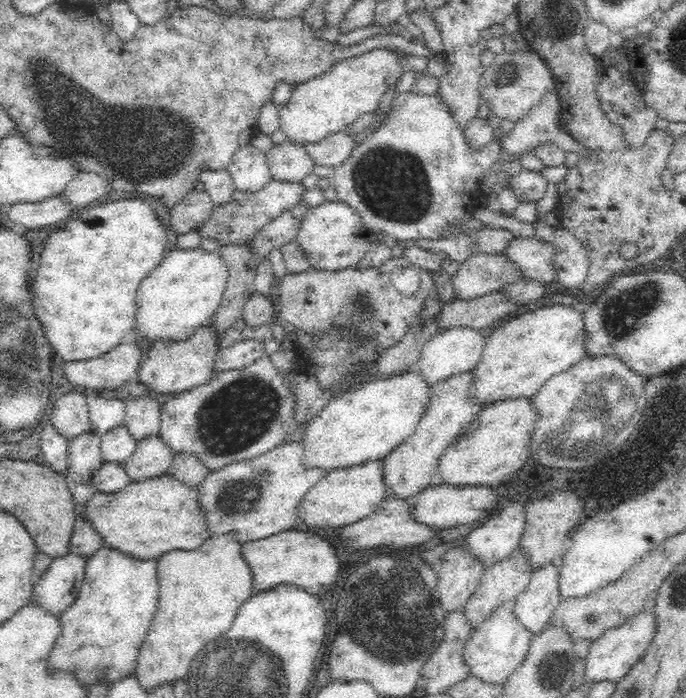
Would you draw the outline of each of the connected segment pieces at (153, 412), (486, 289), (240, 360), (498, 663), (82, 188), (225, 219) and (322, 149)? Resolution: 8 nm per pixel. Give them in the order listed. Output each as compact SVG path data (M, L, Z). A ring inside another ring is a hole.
M133 397L125 400L123 427L130 433L132 440L137 444L157 436L161 418L160 405L148 397Z
M476 253L460 264L452 276L458 300L472 300L498 292L504 284L519 280L517 270L502 255Z
M241 340L232 347L220 348L212 361L213 374L252 366L264 355L264 349L265 345L256 340Z
M515 600L500 603L472 632L468 642L464 647L464 659L467 660L468 665L472 667L472 673L482 679L490 682L506 681L512 673L524 664L526 656L531 647L532 640L535 638L535 633L526 628L526 625L520 621L520 617L516 616Z
M77 171L58 195L61 202L74 212L86 209L94 200L107 194L108 190L101 176Z
M270 179L254 192L235 190L228 202L212 205L210 214L193 228L193 232L202 240L212 240L220 247L244 247L256 232L269 224L284 210L299 203L299 194L304 190L300 182L280 182Z
M345 131L325 136L323 139L318 140L318 142L301 142L302 148L308 153L311 162L328 167L340 166L340 164L343 163L343 160L348 158L348 154L350 154L354 144L356 144L356 142L354 142L353 136L346 135Z

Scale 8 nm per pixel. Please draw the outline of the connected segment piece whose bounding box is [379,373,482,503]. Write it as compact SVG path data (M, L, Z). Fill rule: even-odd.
M465 373L450 376L448 380L442 380L428 388L427 401L412 434L401 440L400 444L379 460L381 483L384 487L383 500L403 500L412 503L419 492L432 485L443 450L460 436L482 408L469 404L464 398L468 387L469 373Z

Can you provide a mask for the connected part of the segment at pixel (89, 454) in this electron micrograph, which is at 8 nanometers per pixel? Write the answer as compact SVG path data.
M88 431L67 442L67 470L64 475L77 507L97 493L93 476L103 464L100 439L101 437Z

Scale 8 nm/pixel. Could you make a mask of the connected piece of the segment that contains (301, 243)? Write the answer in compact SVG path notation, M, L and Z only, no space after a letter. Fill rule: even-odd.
M324 201L315 208L307 208L302 221L296 227L293 244L304 253L312 271L334 273L353 266L370 248L370 234L364 231L360 219L352 208L338 201Z

